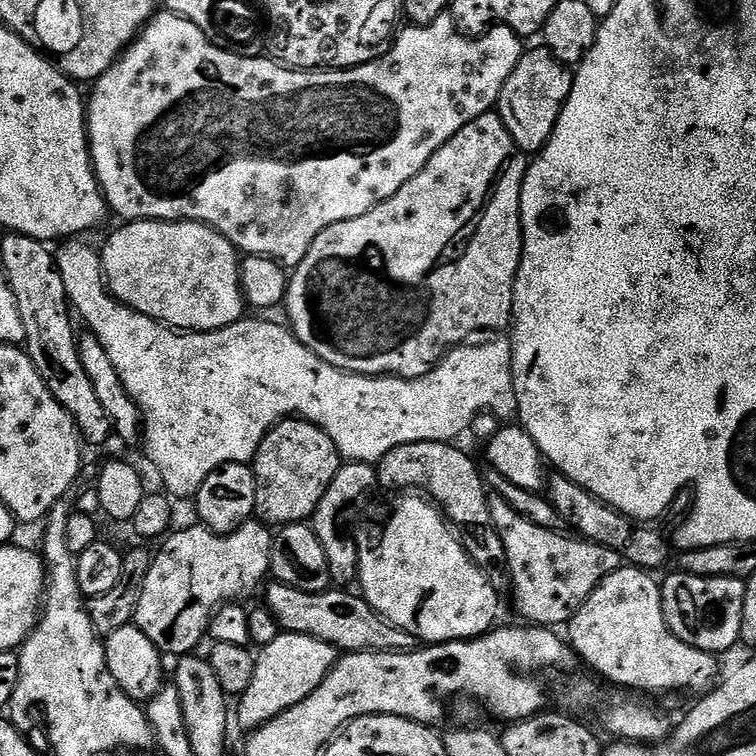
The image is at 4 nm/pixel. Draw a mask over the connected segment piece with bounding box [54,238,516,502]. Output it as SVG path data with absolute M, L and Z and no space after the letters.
M72 238L67 242L61 243L55 249L56 265L58 274L62 274L62 286L66 286L69 305L74 309L75 315L84 319L84 328L92 332L102 342L102 350L106 350L110 362L114 362L114 370L118 370L118 378L122 378L122 386L130 394L130 398L136 400L140 407L140 418L142 421L142 445L144 452L148 455L150 463L156 467L156 472L160 475L163 491L167 493L173 501L179 500L191 501L195 497L196 491L206 482L206 478L213 470L220 468L224 464L248 464L255 461L258 454L258 446L266 438L266 434L275 424L279 424L285 418L296 418L310 421L314 426L318 426L334 442L334 446L339 450L341 457L345 461L353 464L371 464L379 465L382 458L390 450L398 446L406 446L414 442L445 442L455 441L459 432L467 433L471 426L471 420L476 415L488 412L497 417L500 422L508 422L516 416L516 395L514 394L514 378L512 377L512 342L511 339L496 340L500 338L488 338L485 344L476 344L477 342L465 342L444 353L432 371L419 376L413 380L407 380L401 376L360 376L356 372L344 372L340 368L330 366L318 354L314 354L307 346L301 342L298 337L291 332L283 323L275 324L272 320L248 320L241 318L225 328L219 328L213 332L181 332L175 328L168 327L167 324L159 324L154 318L150 318L141 312L135 312L125 304L121 304L106 287L104 273L102 271L101 261L98 259L98 252L88 244L83 244L83 239Z

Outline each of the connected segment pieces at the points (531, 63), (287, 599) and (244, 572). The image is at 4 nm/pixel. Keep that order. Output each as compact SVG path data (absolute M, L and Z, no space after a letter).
M543 46L525 51L515 66L513 74L506 80L497 109L510 138L525 154L535 154L550 138L560 117L561 107L568 100L572 89L573 73L569 67L560 64L553 54Z
M272 582L263 589L265 600L263 603L268 611L274 614L274 618L283 631L318 638L344 654L349 652L410 652L417 647L418 641L415 636L411 636L409 632L403 632L390 621L382 619L364 601L363 595L348 591L352 590L307 592L289 584Z
M253 518L225 536L195 527L173 531L159 545L161 548L155 549L150 570L139 587L134 627L142 630L165 657L195 653L208 636L208 624L216 609L221 604L243 601L247 592L259 589L270 576L274 532L269 525Z

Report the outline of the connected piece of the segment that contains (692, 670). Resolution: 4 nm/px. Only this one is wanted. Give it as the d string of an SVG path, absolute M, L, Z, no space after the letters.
M622 566L611 572L604 581L586 598L586 602L572 615L566 625L567 643L573 653L580 656L600 676L612 684L621 684L621 689L637 688L640 692L696 692L703 694L717 683L716 660L711 652L703 652L678 638L670 630L664 617L661 585L651 571L643 568Z

